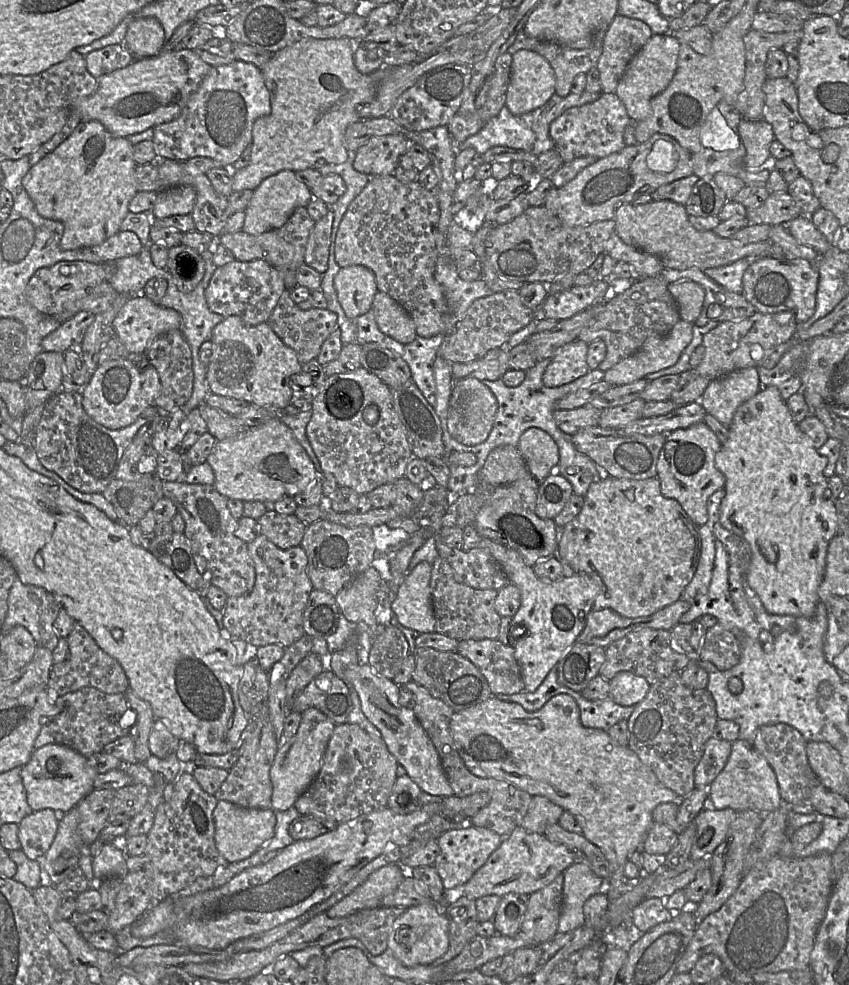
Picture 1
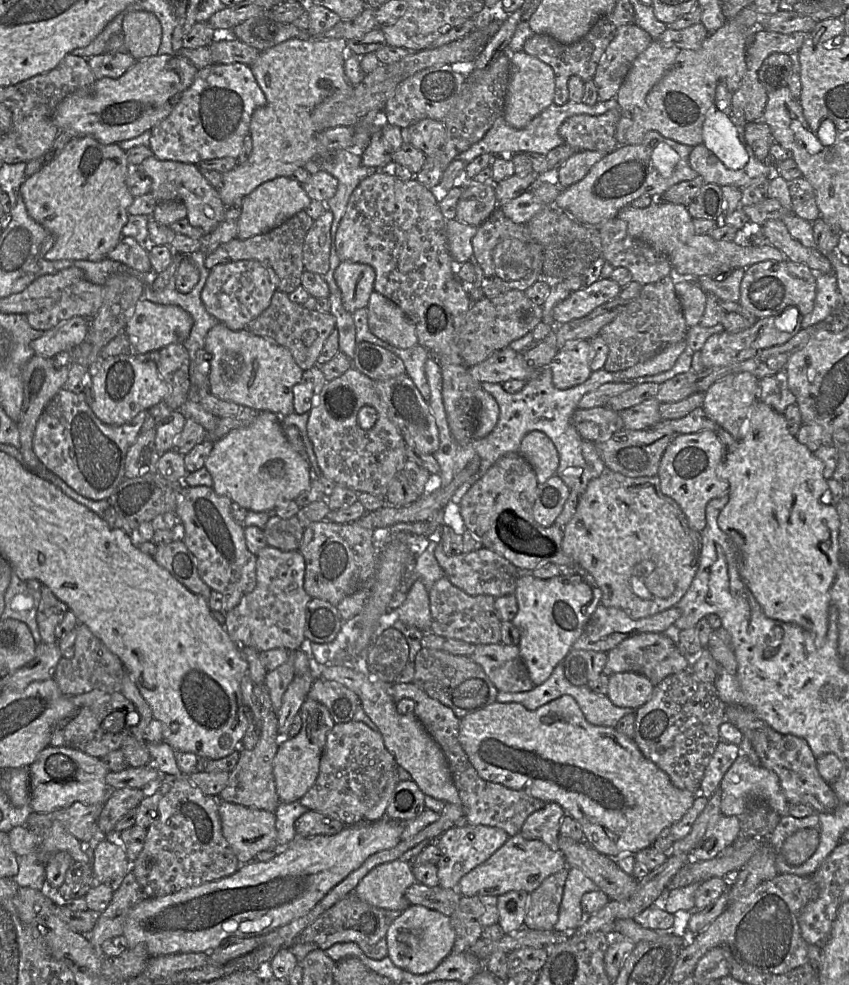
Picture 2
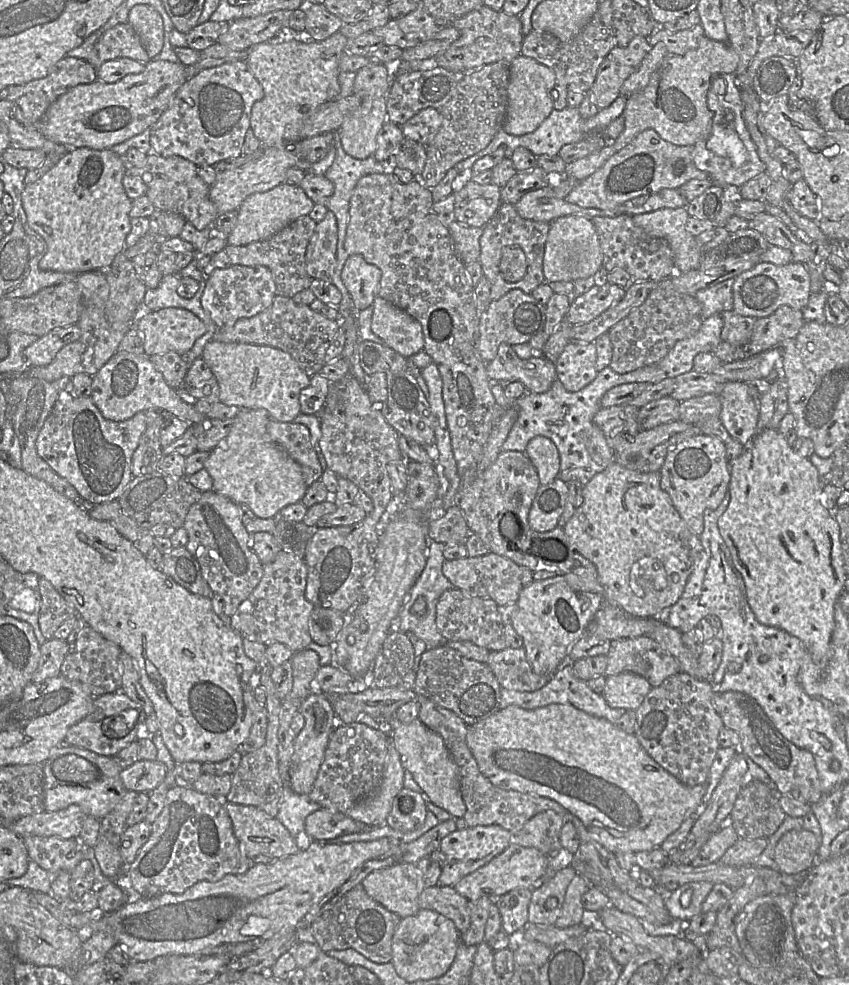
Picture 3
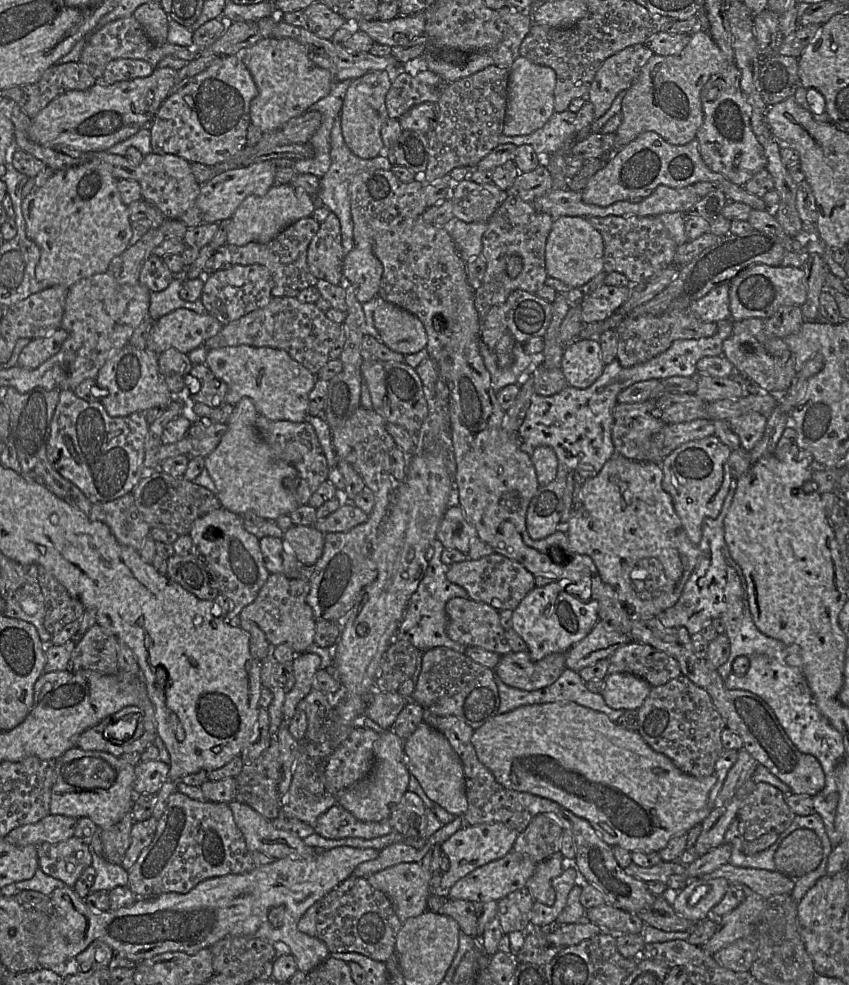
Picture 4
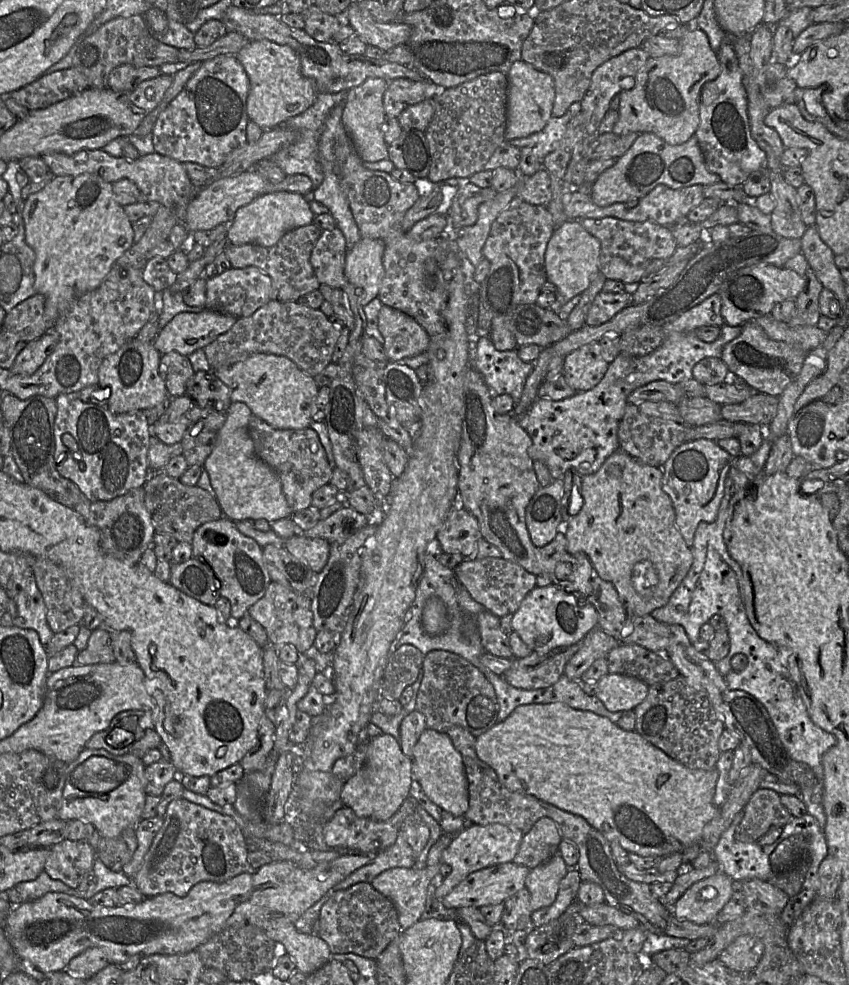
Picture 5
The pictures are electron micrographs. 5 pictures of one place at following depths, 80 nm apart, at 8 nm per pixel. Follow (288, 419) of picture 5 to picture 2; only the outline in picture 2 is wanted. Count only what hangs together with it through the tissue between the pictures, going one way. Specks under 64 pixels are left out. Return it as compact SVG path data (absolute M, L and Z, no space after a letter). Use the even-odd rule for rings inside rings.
M218 323L210 329L204 348L211 355L208 375L210 394L256 411L270 411L279 417L295 413L292 389L301 381L304 371L297 365L289 349L270 338L254 335L246 329L231 330L223 323Z

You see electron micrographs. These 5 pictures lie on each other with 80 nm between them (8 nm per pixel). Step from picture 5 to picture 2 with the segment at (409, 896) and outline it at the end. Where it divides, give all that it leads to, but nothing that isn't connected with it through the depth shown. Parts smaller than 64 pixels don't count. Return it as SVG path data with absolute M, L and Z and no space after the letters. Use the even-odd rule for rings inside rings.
M392 861L373 868L353 892L372 906L403 912L410 906L405 891L416 882L410 861Z

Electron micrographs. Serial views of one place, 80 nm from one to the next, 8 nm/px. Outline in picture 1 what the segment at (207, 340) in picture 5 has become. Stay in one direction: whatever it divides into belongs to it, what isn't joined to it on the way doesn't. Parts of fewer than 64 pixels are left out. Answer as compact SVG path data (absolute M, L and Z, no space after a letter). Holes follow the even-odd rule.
M140 294L131 296L113 321L115 336L130 354L144 354L159 336L180 329L181 316Z

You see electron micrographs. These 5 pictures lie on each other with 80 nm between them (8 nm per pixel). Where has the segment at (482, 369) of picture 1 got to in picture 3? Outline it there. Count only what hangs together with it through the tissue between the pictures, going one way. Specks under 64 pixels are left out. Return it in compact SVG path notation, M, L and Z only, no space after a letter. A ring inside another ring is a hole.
M502 343L495 358L486 364L486 371L492 382L521 382L528 392L547 392L557 379L555 363L541 354L529 359L518 357L510 344Z

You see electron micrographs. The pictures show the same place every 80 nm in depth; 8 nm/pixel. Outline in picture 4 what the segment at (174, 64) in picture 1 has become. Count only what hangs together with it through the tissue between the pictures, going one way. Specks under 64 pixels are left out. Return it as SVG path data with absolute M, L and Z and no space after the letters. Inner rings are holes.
M155 67L147 77L105 84L97 81L84 90L66 91L31 119L28 135L41 145L65 145L79 151L107 151L143 127L149 127L175 83L177 71Z

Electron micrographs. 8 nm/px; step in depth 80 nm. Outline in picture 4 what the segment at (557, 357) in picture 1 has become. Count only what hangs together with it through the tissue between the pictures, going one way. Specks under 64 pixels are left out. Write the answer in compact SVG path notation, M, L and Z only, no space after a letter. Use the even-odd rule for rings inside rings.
M576 339L565 348L560 369L569 386L586 389L601 376L605 366L598 339Z

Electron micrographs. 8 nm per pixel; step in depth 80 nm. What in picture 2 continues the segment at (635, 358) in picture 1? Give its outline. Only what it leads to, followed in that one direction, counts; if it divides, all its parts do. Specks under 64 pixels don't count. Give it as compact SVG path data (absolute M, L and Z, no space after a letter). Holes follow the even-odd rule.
M681 340L665 348L658 355L622 370L628 381L638 377L654 376L670 370L686 347L686 340Z

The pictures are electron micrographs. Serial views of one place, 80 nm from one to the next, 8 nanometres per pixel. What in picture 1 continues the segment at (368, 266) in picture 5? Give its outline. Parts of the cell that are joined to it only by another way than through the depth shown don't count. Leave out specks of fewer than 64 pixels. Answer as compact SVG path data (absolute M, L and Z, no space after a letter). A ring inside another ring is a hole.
M362 265L341 268L334 277L334 287L343 311L351 320L372 309L378 291L373 271Z

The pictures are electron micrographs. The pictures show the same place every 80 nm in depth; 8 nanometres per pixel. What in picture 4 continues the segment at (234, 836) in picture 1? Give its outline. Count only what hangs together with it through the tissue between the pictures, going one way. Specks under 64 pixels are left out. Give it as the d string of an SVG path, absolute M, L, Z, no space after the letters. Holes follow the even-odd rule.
M234 799L228 806L251 853L258 851L274 859L280 859L310 857L319 851L324 851L306 845L303 839L290 832L275 828L271 820L266 819L247 804Z

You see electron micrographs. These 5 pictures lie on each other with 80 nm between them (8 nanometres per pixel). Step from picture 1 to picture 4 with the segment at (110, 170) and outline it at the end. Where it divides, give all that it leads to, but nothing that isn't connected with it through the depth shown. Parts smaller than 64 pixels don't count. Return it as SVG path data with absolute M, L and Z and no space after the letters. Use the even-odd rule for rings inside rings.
M86 162L67 169L55 171L42 187L34 189L29 195L23 197L22 212L26 223L26 234L28 238L35 242L40 248L40 260L35 270L36 278L38 281L46 284L47 288L56 285L63 285L70 288L73 284L83 278L98 273L104 273L108 270L112 259L122 254L129 247L129 241L133 232L131 221L128 217L128 205L123 203L117 184L118 179L112 175L106 165L101 162Z

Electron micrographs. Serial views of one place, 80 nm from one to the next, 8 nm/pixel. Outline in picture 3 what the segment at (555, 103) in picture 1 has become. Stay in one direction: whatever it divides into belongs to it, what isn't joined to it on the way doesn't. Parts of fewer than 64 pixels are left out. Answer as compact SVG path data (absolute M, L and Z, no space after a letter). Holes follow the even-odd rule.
M620 95L610 106L599 110L595 116L587 119L580 115L579 109L577 107L567 106L563 110L556 110L554 108L550 115L539 125L535 131L522 136L510 135L502 128L495 134L485 149L465 160L460 161L455 165L455 168L459 174L467 177L470 174L473 164L477 160L487 154L491 154L498 148L506 148L507 150L514 151L519 147L524 147L530 150L535 156L558 156L559 150L564 145L580 142L586 139L589 135L605 135L605 130L608 125L623 115L626 101L627 97Z

